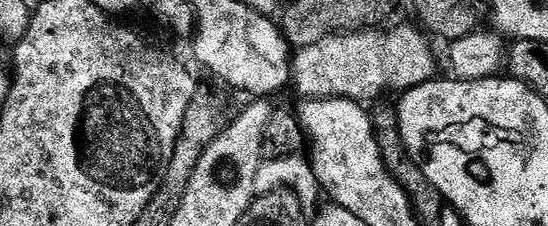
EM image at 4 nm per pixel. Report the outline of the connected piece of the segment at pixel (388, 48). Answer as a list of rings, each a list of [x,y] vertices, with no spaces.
[[[401,24],[390,32],[377,32],[381,30],[339,32],[336,36],[323,38],[323,42],[315,42],[315,46],[300,49],[292,59],[291,88],[298,92],[298,97],[307,100],[343,98],[366,102],[365,100],[379,99],[384,92],[404,94],[409,89],[434,79],[436,72],[433,71],[436,68],[438,71],[439,68],[438,57],[437,60],[433,57],[433,48],[429,45],[430,37],[420,27],[417,28],[412,28],[409,24]]]

